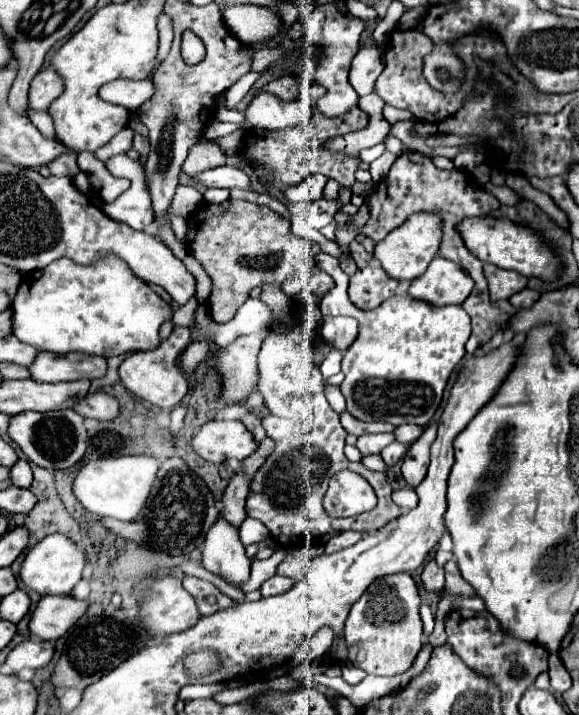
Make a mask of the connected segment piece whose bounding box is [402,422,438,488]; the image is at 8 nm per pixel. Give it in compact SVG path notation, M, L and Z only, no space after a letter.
M430 422L424 434L410 446L410 450L402 460L402 476L412 488L416 488L426 476L428 462L430 462L430 444L436 438L436 430L438 430L438 424Z

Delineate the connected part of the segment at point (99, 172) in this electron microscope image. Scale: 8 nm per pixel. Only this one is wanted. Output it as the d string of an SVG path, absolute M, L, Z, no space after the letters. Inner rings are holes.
M80 152L78 154L78 166L80 166L82 172L88 174L94 190L106 202L114 202L124 190L130 188L130 180L128 178L112 176L110 170L92 152Z

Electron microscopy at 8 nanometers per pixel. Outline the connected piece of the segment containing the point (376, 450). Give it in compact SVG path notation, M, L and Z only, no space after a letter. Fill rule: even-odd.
M364 434L358 438L356 446L362 452L362 456L368 456L368 454L380 454L392 440L394 440L392 434Z

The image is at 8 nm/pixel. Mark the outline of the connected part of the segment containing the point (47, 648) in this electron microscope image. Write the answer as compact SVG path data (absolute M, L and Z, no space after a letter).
M42 640L20 642L6 658L6 670L18 674L22 668L44 668L54 656L54 644Z

